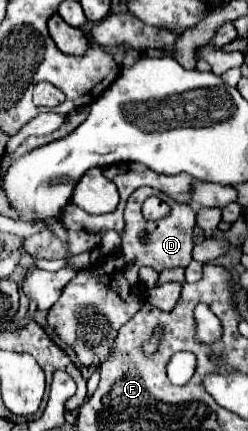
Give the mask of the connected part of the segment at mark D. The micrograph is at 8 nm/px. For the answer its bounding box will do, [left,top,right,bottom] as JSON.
[48,187,196,367]

